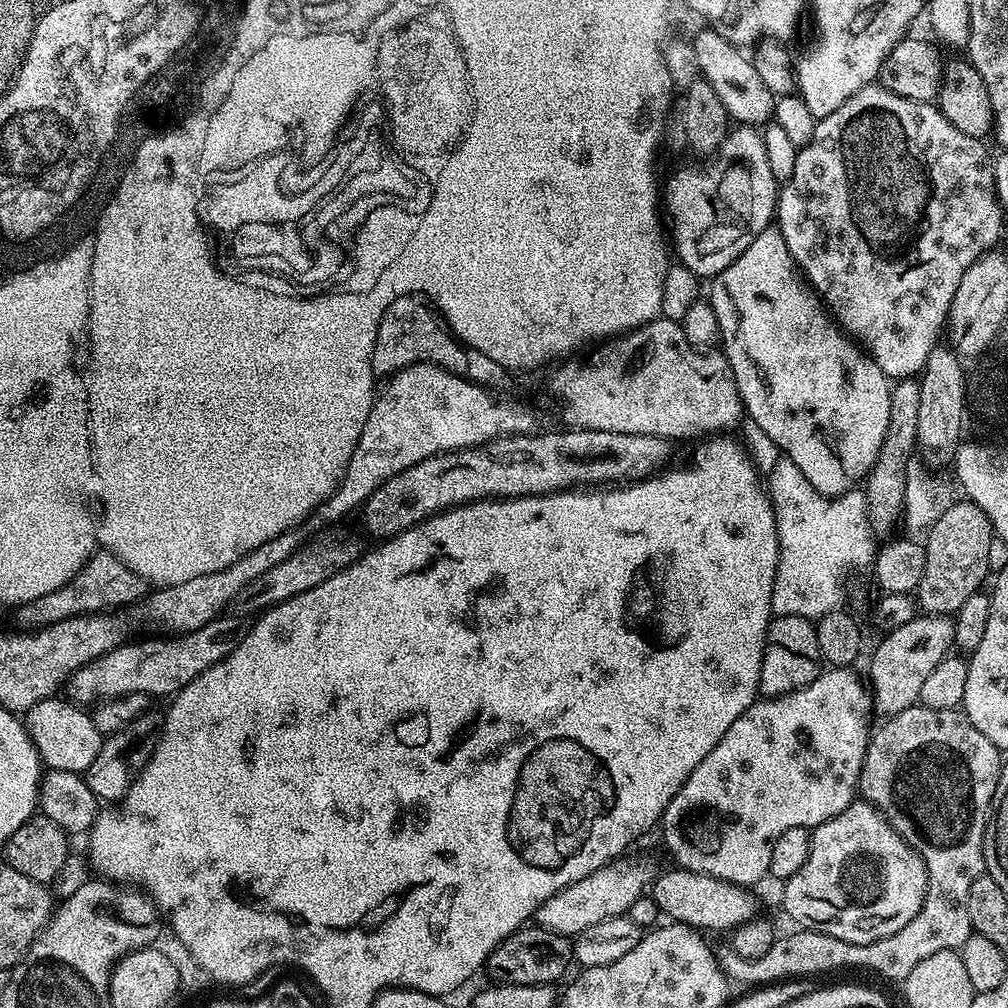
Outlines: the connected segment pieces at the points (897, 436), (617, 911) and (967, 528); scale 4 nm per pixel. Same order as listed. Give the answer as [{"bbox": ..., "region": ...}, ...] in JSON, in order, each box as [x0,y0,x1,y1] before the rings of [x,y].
[{"bbox":[863,379,920,538],"region":[[[915,379],[895,381],[891,385],[890,422],[886,430],[886,438],[878,450],[878,458],[869,470],[866,483],[863,485],[864,502],[868,509],[868,525],[876,538],[888,538],[896,527],[901,527],[906,502],[906,486],[910,479],[908,459],[912,451],[917,451],[918,441],[918,402],[920,401],[920,386]]]},{"bbox":[534,858,654,938],"region":[[[617,858],[609,864],[603,864],[598,870],[578,878],[570,886],[558,890],[536,911],[534,920],[539,927],[550,930],[559,936],[575,938],[587,927],[597,925],[604,919],[623,917],[630,910],[634,898],[645,895],[654,879],[654,871],[644,860]]]},{"bbox":[914,498,994,616],"region":[[[967,498],[941,511],[927,529],[926,570],[922,570],[922,582],[914,596],[925,613],[934,616],[952,616],[966,602],[966,598],[977,595],[989,579],[988,563],[992,560],[994,533],[990,518]]]}]

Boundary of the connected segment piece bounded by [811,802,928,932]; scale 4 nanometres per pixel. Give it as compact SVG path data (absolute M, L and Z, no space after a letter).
M854 802L846 806L842 814L811 829L811 833L814 856L828 858L828 864L842 862L846 856L850 856L856 850L858 852L868 850L868 852L882 856L886 864L886 876L884 876L886 892L878 904L894 904L894 930L896 932L898 926L906 926L906 922L910 922L910 918L918 914L928 885L926 866L920 855L888 825L888 819L873 804Z

